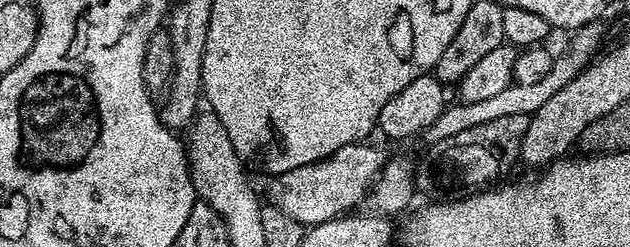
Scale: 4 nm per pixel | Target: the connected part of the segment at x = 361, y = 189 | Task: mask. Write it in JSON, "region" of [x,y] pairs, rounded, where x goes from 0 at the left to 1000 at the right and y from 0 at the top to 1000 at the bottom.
{"region":[[[581,571],[546,587],[546,603],[533,603],[533,619],[517,644],[503,644],[500,660],[476,668],[470,684],[457,684],[457,700],[433,713],[427,729],[427,818],[483,911],[517,903],[560,858],[567,842],[562,834],[586,794],[610,672],[610,628],[587,587]]]}

